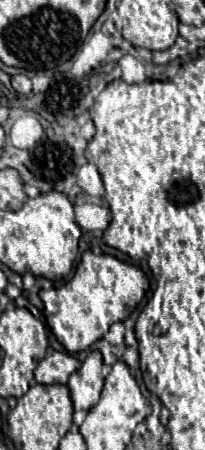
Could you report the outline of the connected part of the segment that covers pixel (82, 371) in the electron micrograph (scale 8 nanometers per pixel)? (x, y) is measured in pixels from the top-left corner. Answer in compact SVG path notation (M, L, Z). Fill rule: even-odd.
M90 351L86 361L80 365L78 371L74 371L68 379L68 389L74 401L76 409L92 409L98 399L104 385L102 377L102 353Z

